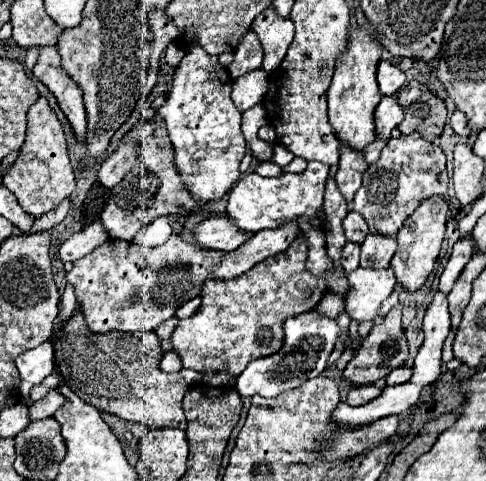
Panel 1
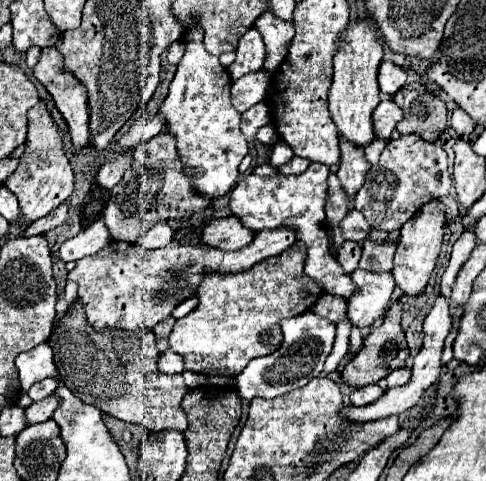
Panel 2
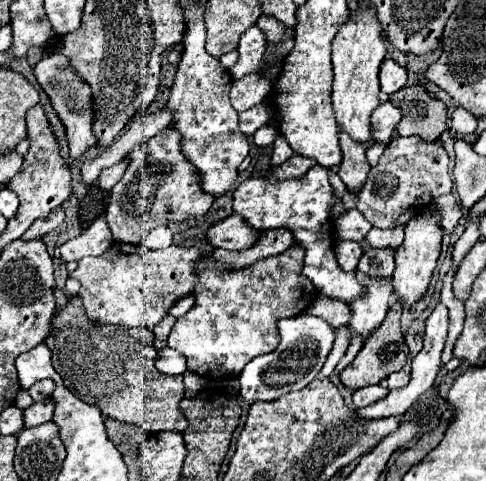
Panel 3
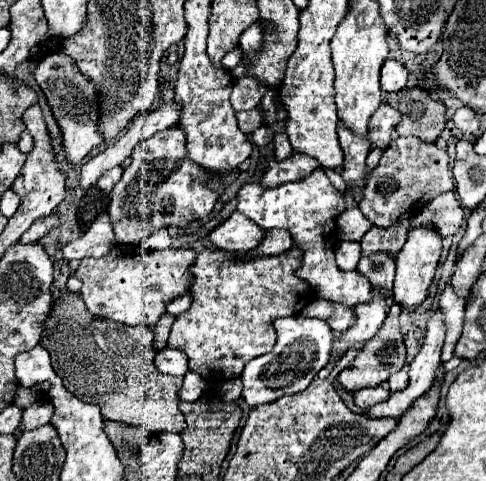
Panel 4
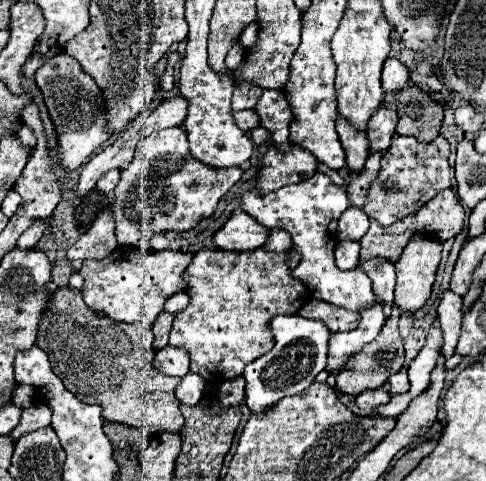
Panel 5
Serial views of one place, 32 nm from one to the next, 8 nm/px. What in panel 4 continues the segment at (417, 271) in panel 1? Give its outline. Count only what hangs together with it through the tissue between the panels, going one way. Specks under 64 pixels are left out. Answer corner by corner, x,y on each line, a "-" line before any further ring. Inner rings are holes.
432,222
420,224
420,226
412,226
408,230
408,238
404,248
396,254
396,278
394,278
394,298
398,304
412,308
418,306
426,296
428,296
428,288
430,282
434,278
434,270
438,264
442,252
442,236
438,232
438,228

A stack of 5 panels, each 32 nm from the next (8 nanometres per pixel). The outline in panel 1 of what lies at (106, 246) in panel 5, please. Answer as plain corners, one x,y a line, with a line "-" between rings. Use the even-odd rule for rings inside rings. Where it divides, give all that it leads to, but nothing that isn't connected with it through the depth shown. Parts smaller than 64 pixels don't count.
94,222
86,226
84,230
70,236
58,250
58,256
62,262
74,262
78,258
84,258
88,252
92,252
96,246
100,246
104,240
108,240
108,234
104,232
104,226
100,222

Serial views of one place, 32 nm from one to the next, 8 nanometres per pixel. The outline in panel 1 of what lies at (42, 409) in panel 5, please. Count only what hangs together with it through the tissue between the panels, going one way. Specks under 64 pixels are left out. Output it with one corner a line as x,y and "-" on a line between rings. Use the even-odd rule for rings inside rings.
52,388
42,400
38,400
38,402
34,402
30,406
30,420
48,418
48,416
52,416
64,404
66,404
66,398
60,394
60,390
58,388

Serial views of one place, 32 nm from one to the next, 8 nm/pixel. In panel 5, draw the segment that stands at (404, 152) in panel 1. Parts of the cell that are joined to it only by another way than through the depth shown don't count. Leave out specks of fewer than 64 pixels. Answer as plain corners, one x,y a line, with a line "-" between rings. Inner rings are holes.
396,136
390,148
382,154
378,176
370,182
362,210
380,226
390,226
418,212
428,200
448,188
452,188
452,172
448,166
448,158
434,144
420,142
412,136

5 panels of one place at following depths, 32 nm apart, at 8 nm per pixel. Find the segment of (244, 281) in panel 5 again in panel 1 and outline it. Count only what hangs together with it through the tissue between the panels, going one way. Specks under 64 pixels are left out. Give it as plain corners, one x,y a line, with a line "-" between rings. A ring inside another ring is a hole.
298,236
286,252
258,262
236,280
208,280
200,294
202,308
192,318
180,320
172,334
172,348
182,358
182,366
196,372
216,372
226,366
238,376
248,362
278,352
284,342
284,320
314,310
328,290
328,272
314,276
306,270
306,258
308,244

